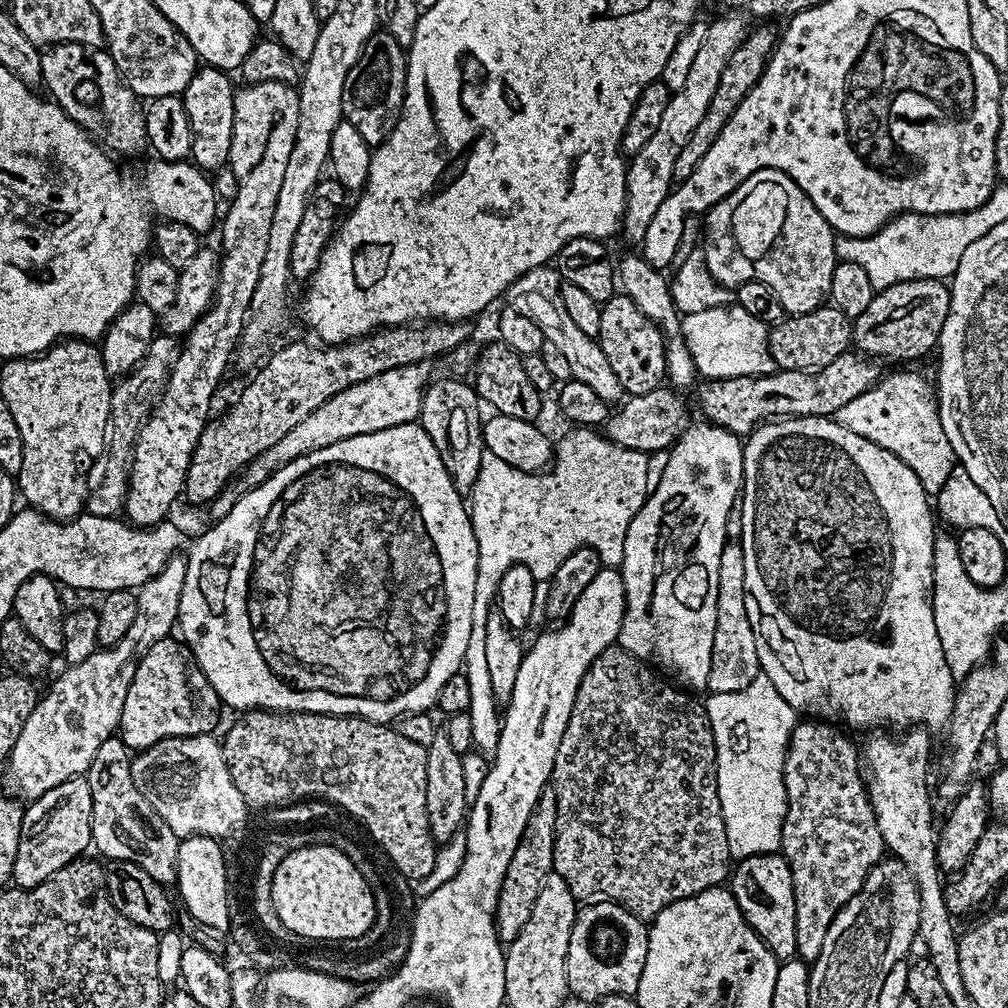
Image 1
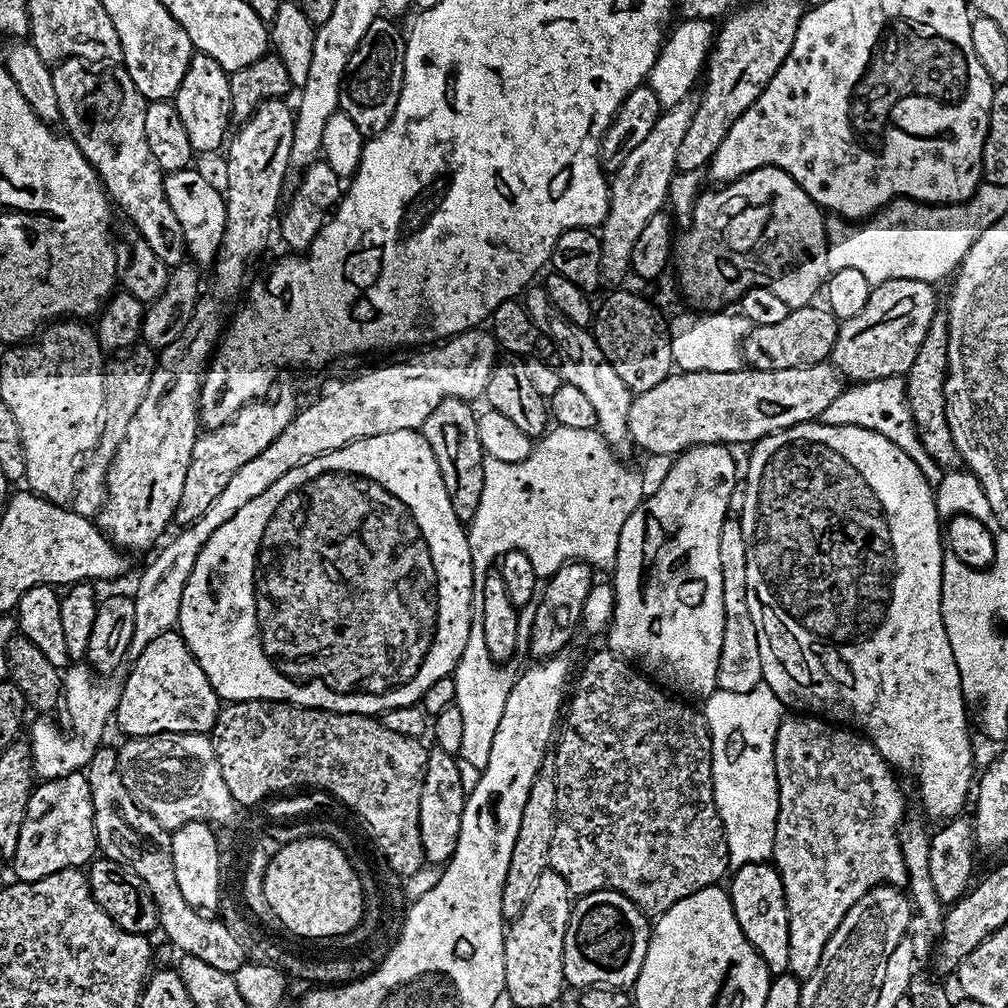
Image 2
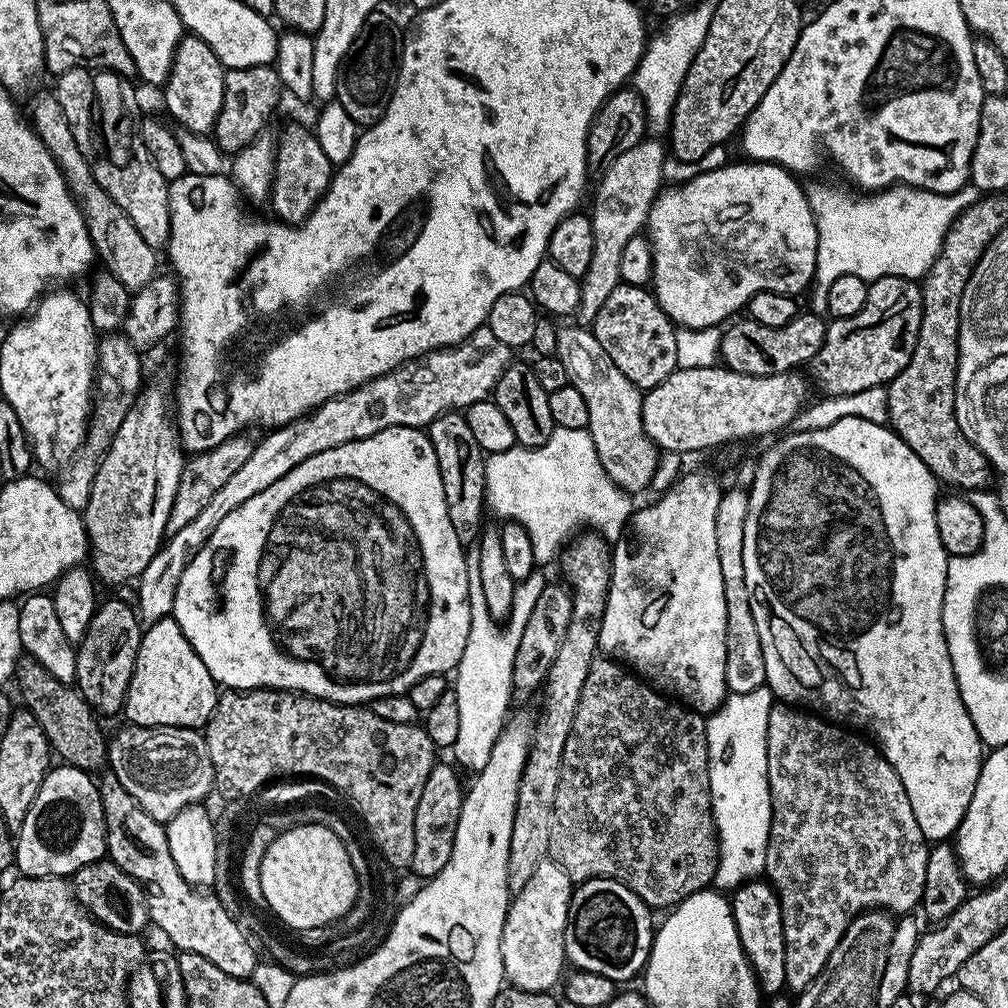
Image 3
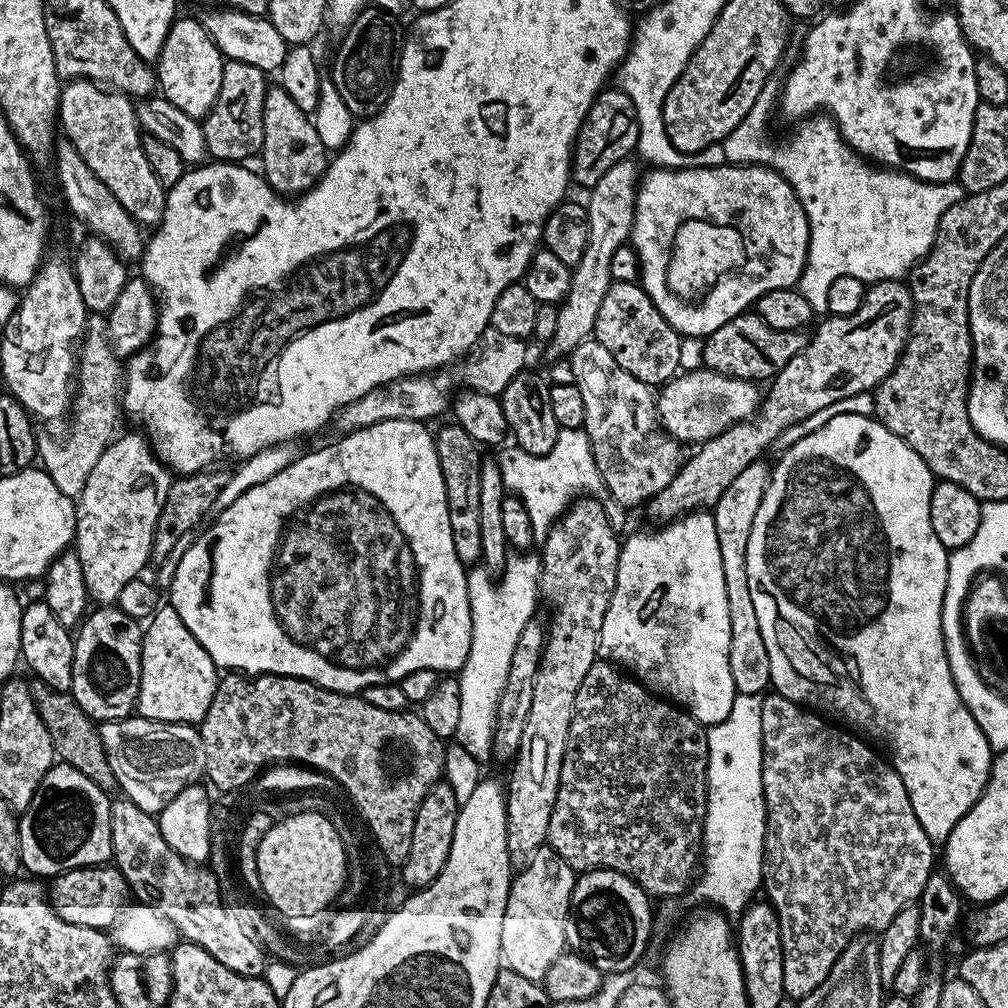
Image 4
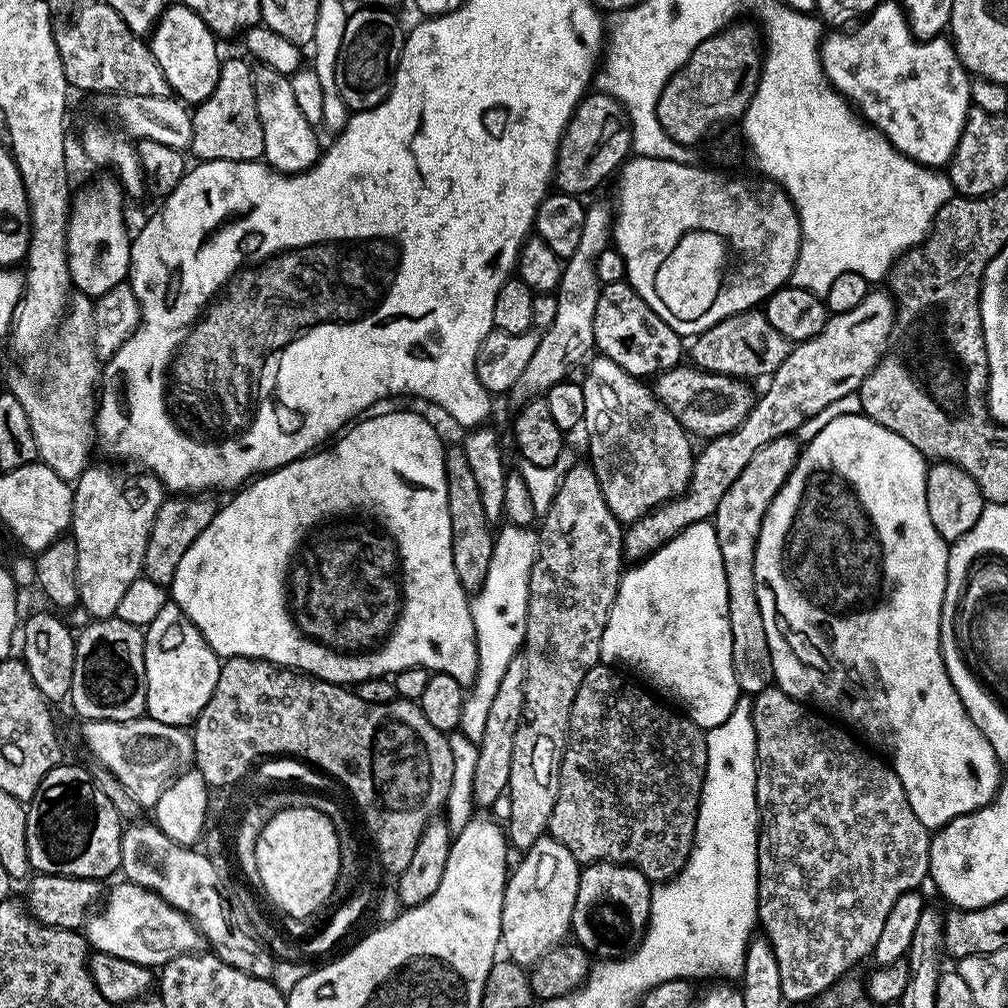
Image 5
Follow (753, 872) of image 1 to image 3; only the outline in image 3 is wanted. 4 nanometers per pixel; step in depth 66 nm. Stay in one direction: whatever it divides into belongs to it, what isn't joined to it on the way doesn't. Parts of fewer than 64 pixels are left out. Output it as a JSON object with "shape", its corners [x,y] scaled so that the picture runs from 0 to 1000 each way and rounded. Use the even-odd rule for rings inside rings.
{"shape":[[[751,871],[743,876],[735,877],[725,886],[726,910],[732,923],[732,931],[736,935],[736,942],[750,967],[755,985],[762,990],[770,990],[780,980],[780,931],[776,919],[776,903],[774,893],[765,877]]]}

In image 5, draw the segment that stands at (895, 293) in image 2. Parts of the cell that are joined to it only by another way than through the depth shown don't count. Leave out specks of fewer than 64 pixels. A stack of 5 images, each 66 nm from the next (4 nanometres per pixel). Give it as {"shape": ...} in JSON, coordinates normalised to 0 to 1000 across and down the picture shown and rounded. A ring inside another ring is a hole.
{"shape":[[[861,290],[858,292],[857,295],[854,296],[853,299],[850,300],[849,303],[846,304],[842,310],[833,310],[829,313],[827,311],[820,314],[818,322],[815,323],[815,327],[811,333],[804,334],[802,337],[793,338],[785,347],[785,350],[781,353],[780,357],[776,359],[776,362],[769,368],[766,374],[763,374],[762,380],[762,387],[754,394],[751,394],[751,397],[747,400],[747,405],[744,411],[741,413],[737,419],[728,426],[726,429],[721,429],[720,432],[709,433],[706,436],[703,436],[699,440],[701,440],[695,448],[692,448],[688,455],[687,460],[687,470],[684,476],[683,483],[681,487],[666,496],[660,497],[656,499],[654,502],[650,503],[650,505],[644,507],[634,515],[624,519],[622,524],[618,527],[618,534],[617,534],[617,549],[618,553],[625,558],[634,558],[639,556],[641,553],[646,552],[650,549],[653,545],[656,544],[661,538],[667,537],[669,533],[672,532],[678,525],[683,524],[685,521],[688,521],[693,517],[701,516],[703,517],[706,513],[709,513],[710,506],[712,504],[712,499],[715,498],[716,492],[720,490],[720,486],[727,481],[728,475],[732,474],[732,471],[740,464],[740,459],[744,458],[748,450],[755,445],[756,442],[762,441],[764,438],[767,438],[768,435],[785,432],[791,430],[793,423],[796,420],[809,415],[813,414],[818,406],[824,406],[826,401],[831,399],[833,395],[839,395],[840,393],[844,393],[846,391],[852,390],[853,388],[853,380],[859,376],[859,374],[868,367],[869,364],[874,360],[873,357],[877,353],[877,348],[881,345],[881,336],[885,333],[885,324],[889,321],[889,302],[887,299],[884,298],[883,295],[880,294],[877,290]]]}

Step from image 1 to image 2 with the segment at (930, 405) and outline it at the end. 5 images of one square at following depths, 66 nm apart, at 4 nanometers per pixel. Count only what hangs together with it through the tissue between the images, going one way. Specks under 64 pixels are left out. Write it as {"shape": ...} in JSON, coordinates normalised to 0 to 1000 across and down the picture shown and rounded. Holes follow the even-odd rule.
{"shape":[[[894,373],[854,378],[840,384],[815,409],[813,418],[819,422],[849,422],[855,426],[867,427],[895,445],[915,466],[922,480],[928,482],[936,472],[936,463],[919,447],[909,429],[909,421],[901,401],[900,380]]]}

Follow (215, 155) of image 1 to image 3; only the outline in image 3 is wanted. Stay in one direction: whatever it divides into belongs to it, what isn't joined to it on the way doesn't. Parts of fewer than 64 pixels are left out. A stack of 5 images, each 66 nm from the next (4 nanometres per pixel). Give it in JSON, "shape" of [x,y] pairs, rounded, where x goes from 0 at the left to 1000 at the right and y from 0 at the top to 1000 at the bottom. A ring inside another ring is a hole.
{"shape":[[[189,34],[180,36],[171,59],[167,80],[162,83],[161,91],[168,113],[179,122],[178,126],[182,130],[206,133],[213,128],[214,118],[220,109],[223,70],[212,50],[208,50],[208,46],[200,42],[200,38]]]}

